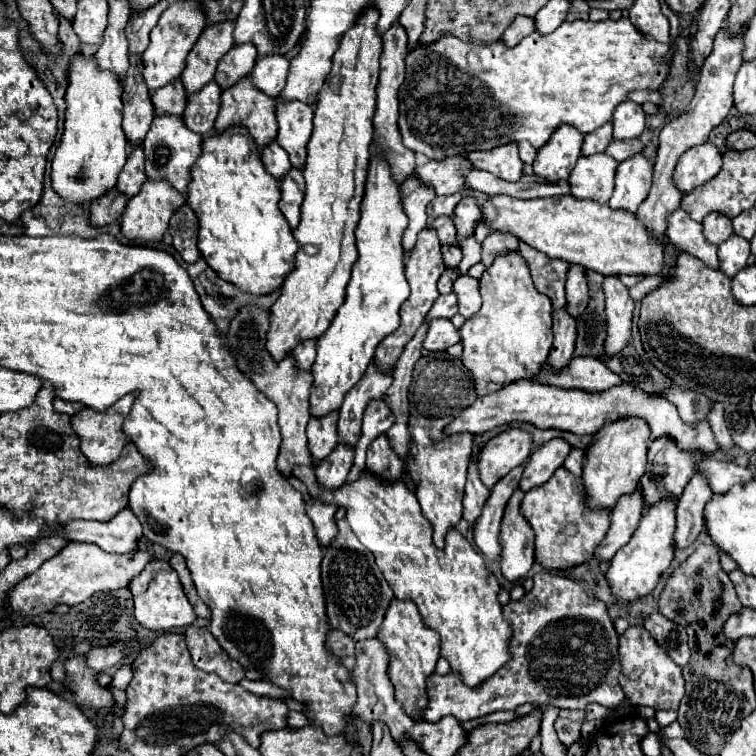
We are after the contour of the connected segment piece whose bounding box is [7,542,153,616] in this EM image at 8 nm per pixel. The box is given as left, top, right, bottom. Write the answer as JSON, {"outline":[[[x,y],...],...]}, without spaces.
{"outline":[[[71,542],[59,554],[45,560],[45,564],[41,564],[37,572],[33,572],[23,582],[19,582],[7,594],[7,602],[11,604],[13,612],[25,614],[25,616],[45,614],[57,604],[75,606],[85,602],[93,592],[107,592],[107,590],[129,586],[131,580],[139,576],[151,560],[153,556],[147,550],[135,550],[129,554],[109,554],[95,544]]]}

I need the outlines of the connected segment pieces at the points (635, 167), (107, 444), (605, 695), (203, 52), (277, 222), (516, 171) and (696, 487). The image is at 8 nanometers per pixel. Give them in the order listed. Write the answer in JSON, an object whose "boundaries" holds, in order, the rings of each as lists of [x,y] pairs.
{"boundaries":[[[[637,154],[621,162],[615,172],[615,190],[607,206],[613,210],[637,212],[639,204],[649,194],[651,176],[653,176],[653,164],[643,154]]],[[[127,394],[123,396],[121,400],[117,400],[113,406],[109,406],[105,412],[93,412],[91,408],[83,408],[81,410],[81,404],[75,404],[75,402],[65,402],[61,398],[55,398],[53,400],[53,408],[55,412],[59,414],[69,414],[73,416],[71,418],[71,428],[75,430],[75,434],[79,436],[79,448],[81,448],[81,454],[87,458],[87,462],[91,466],[107,466],[111,462],[115,462],[125,446],[125,434],[121,430],[121,422],[127,418],[127,414],[131,412],[131,406],[133,406],[133,396]]],[[[537,572],[535,586],[521,600],[503,606],[503,616],[513,628],[511,660],[479,688],[469,688],[457,674],[429,676],[429,704],[421,710],[425,722],[437,722],[443,716],[473,720],[497,710],[515,710],[525,702],[553,704],[557,708],[579,708],[597,702],[605,708],[617,708],[625,702],[617,684],[619,636],[607,614],[607,606],[585,594],[585,590],[553,572]]],[[[233,22],[207,26],[193,50],[187,56],[187,66],[181,74],[185,94],[191,96],[209,84],[215,76],[217,62],[233,48]]],[[[229,128],[223,134],[205,138],[203,152],[193,166],[187,192],[187,204],[199,218],[197,248],[205,262],[219,278],[231,282],[241,292],[255,296],[273,294],[295,268],[299,244],[295,242],[291,228],[295,230],[299,224],[303,192],[303,174],[301,170],[291,168],[281,180],[279,194],[277,180],[265,172],[259,150],[255,150],[245,128]]],[[[505,144],[485,152],[469,152],[465,158],[473,164],[473,168],[491,172],[501,180],[517,182],[521,178],[523,162],[519,160],[517,144]]],[[[695,474],[687,482],[675,508],[675,516],[677,516],[677,526],[673,534],[675,550],[683,550],[697,540],[699,532],[703,530],[703,508],[711,496],[713,492],[703,476]]]]}

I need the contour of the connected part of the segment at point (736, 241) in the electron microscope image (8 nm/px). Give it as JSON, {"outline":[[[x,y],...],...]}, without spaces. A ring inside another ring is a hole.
{"outline":[[[729,236],[729,240],[725,240],[719,246],[719,270],[725,276],[735,276],[739,270],[743,270],[747,266],[747,258],[749,258],[749,242],[745,242],[745,238],[741,236]]]}

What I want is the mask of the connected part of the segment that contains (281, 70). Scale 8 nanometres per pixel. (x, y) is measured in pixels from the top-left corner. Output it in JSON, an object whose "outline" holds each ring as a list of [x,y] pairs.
{"outline":[[[261,56],[257,58],[255,68],[251,72],[251,80],[255,88],[261,88],[269,98],[277,98],[285,86],[289,72],[289,60],[285,56]]]}

